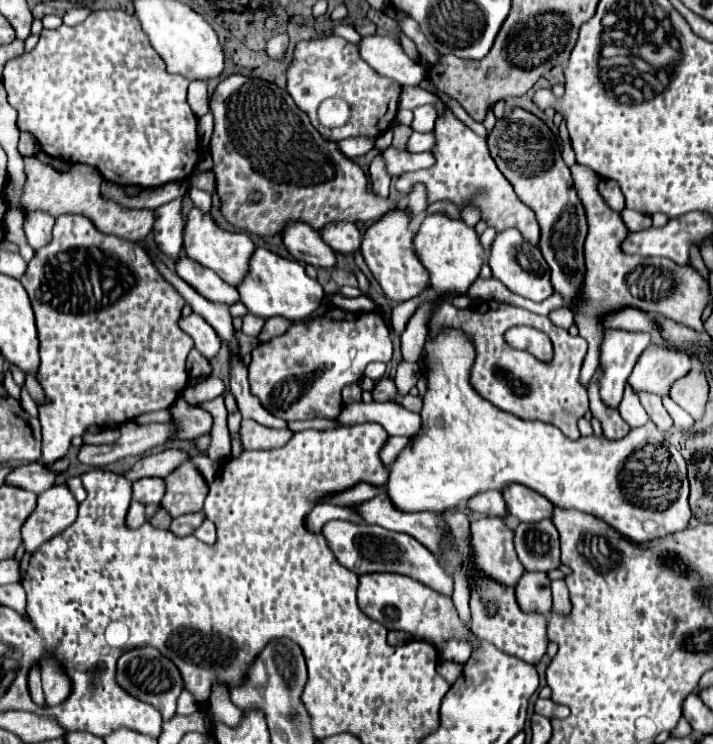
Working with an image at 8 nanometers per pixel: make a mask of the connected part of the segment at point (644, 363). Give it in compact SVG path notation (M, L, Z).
M651 343L642 358L638 358L628 382L636 392L654 392L666 396L672 382L682 378L692 368L692 358L684 352L676 352Z

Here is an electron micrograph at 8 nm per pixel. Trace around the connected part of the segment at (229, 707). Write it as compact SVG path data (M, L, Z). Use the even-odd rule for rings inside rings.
M220 686L214 688L214 696L210 700L210 714L212 714L214 722L222 722L230 728L240 726L240 722L242 722L242 712L230 702L228 692Z

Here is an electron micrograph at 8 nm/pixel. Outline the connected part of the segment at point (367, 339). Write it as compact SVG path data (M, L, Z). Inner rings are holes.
M326 312L310 324L292 324L290 330L252 350L248 364L250 392L260 404L286 422L326 418L336 420L342 410L340 390L358 382L370 362L390 362L392 340L376 312Z

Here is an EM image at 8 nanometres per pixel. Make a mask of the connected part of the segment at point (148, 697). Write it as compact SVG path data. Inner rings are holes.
M134 648L134 650L124 652L116 664L116 682L130 696L158 708L158 712L162 714L164 720L170 720L176 714L176 700L182 692L182 678L178 674L178 668L168 658L164 658L158 650Z

